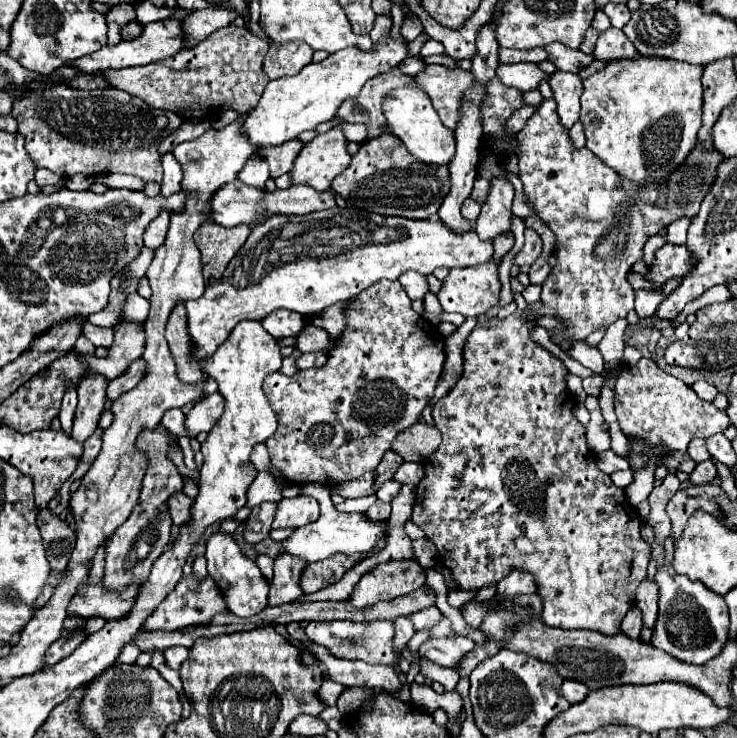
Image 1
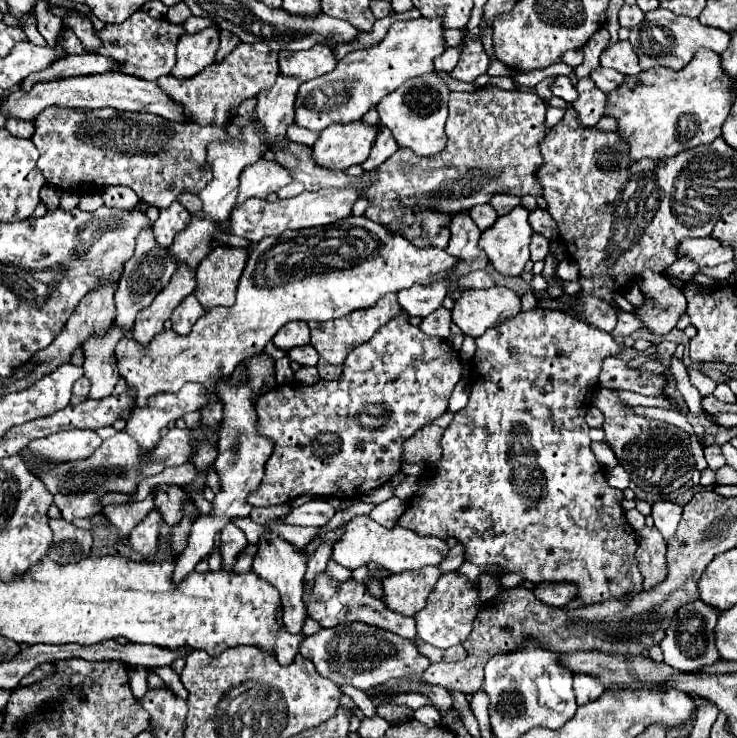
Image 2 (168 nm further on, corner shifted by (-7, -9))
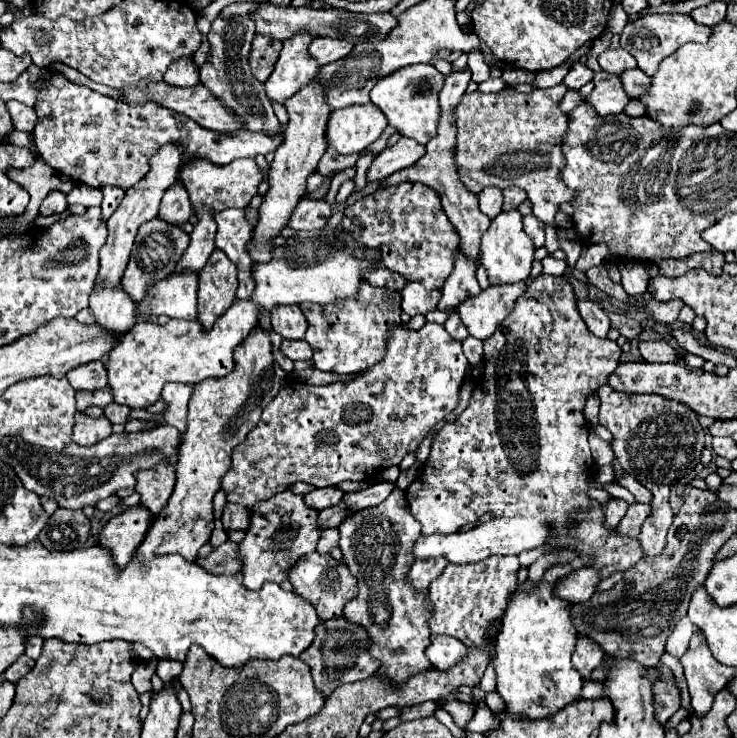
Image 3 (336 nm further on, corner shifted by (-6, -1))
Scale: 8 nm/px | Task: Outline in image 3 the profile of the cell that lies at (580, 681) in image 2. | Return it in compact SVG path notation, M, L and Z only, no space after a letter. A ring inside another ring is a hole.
M577 640L575 652L573 652L573 666L583 676L583 680L587 680L603 660L605 660L605 652L597 644L589 640Z

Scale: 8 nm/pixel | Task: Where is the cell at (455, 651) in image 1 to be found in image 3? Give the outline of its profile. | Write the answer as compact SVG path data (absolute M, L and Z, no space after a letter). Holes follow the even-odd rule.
M431 636L431 644L427 646L425 654L435 668L445 670L465 656L465 646L451 636Z

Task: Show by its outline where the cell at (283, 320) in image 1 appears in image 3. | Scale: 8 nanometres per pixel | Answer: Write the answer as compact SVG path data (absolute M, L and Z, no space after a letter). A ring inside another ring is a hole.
M275 306L275 310L271 310L271 326L283 338L303 340L307 330L307 318L303 318L299 306Z

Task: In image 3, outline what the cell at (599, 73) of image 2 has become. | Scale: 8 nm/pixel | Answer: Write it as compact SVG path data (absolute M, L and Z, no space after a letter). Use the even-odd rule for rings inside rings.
M633 68L633 70L625 70L623 74L619 74L619 80L623 82L623 88L627 90L627 94L631 96L631 98L637 98L637 96L641 96L645 90L647 90L647 86L649 86L649 76L647 74L643 74L639 68Z

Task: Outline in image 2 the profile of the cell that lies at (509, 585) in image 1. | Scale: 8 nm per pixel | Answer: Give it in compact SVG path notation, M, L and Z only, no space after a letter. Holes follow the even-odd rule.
M552 582L552 584L538 584L534 588L534 594L548 606L566 606L570 600L578 596L578 590L574 584L568 582Z

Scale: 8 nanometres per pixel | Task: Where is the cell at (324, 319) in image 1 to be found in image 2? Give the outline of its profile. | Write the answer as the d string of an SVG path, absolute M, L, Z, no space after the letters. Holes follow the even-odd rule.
M392 292L392 294L386 294L384 298L380 298L380 302L376 302L376 306L364 308L364 310L354 310L352 314L348 314L344 318L336 318L336 320L328 320L328 322L308 322L310 332L312 332L312 342L310 344L320 354L320 360L318 360L320 378L322 380L336 380L336 378L340 378L346 356L356 346L368 342L382 324L390 322L398 314L400 314L400 304L396 300L396 294ZM322 330L338 330L338 332L322 332Z

